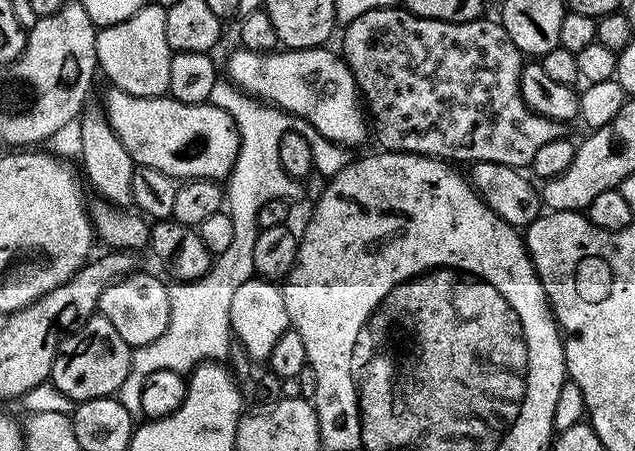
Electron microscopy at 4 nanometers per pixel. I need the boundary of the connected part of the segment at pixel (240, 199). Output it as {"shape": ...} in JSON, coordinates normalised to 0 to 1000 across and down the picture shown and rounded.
{"shape":[[[354,173],[343,175],[342,186],[332,191],[328,228],[350,239],[364,259],[380,308],[367,384],[357,401],[357,468],[370,501],[370,519],[364,528],[364,545],[343,561],[334,579],[326,610],[307,623],[276,625],[261,641],[269,676],[263,732],[244,758],[208,778],[208,812],[184,871],[184,885],[213,927],[222,922],[224,856],[238,827],[263,818],[294,829],[312,807],[356,796],[367,752],[362,718],[367,659],[383,627],[403,610],[400,568],[408,466],[417,452],[457,448],[474,435],[476,401],[457,392],[441,366],[439,315],[444,295],[430,277],[439,259],[438,242],[394,213],[391,204],[381,204]]]}

